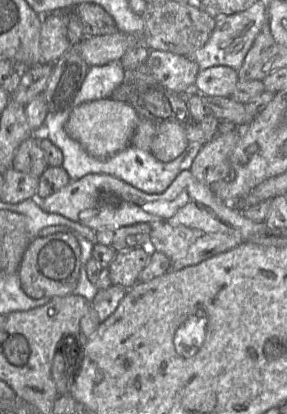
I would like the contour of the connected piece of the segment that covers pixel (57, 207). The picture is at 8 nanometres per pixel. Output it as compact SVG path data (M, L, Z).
M189 170L180 172L171 185L160 194L145 193L109 174L87 174L40 200L40 206L46 212L60 214L95 232L152 222L186 226L198 233L222 233L237 237L264 235L271 228L266 221L254 222L244 217L240 209L216 197L210 185L199 182Z

